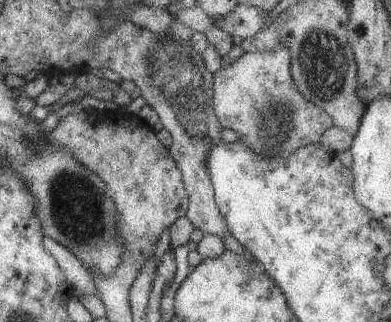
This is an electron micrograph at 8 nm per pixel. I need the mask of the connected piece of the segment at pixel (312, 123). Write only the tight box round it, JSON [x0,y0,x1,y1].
[212,47,332,157]

